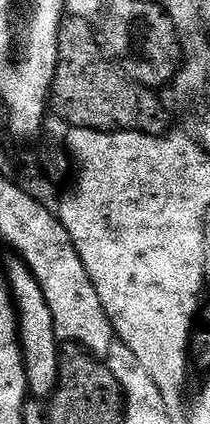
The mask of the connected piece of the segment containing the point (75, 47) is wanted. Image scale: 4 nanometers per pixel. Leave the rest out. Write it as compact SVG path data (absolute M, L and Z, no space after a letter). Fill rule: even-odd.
M63 18L58 34L58 64L52 81L49 106L70 127L83 127L93 131L143 131L149 135L165 135L170 123L166 107L157 99L155 92L134 82L104 54L99 40L94 40L94 31L89 18Z

